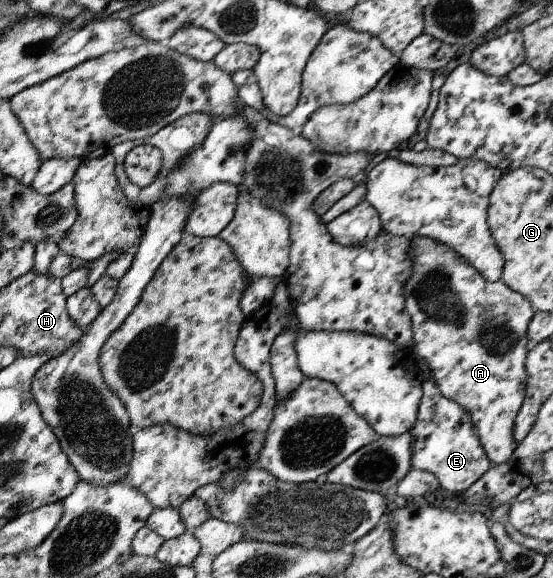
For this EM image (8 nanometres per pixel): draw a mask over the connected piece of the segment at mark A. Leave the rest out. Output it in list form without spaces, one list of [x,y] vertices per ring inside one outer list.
[[[416,236],[411,238],[413,248],[410,250],[410,255],[414,259],[414,269],[410,280],[406,282],[406,302],[405,307],[410,313],[410,318],[413,320],[413,347],[412,350],[417,358],[421,358],[434,378],[434,381],[438,383],[439,390],[442,391],[448,399],[453,402],[459,403],[459,406],[469,411],[475,426],[475,432],[482,442],[482,446],[486,451],[487,456],[490,458],[490,462],[493,465],[502,465],[513,457],[514,450],[518,446],[518,441],[514,437],[514,424],[517,420],[519,409],[522,408],[522,404],[526,395],[526,354],[528,353],[528,333],[529,324],[533,320],[535,310],[530,299],[525,298],[519,291],[514,291],[510,286],[507,286],[503,281],[488,281],[483,278],[482,274],[479,274],[475,267],[472,267],[466,259],[453,250],[449,245],[445,243],[437,242],[435,239],[430,239],[423,236]]]

